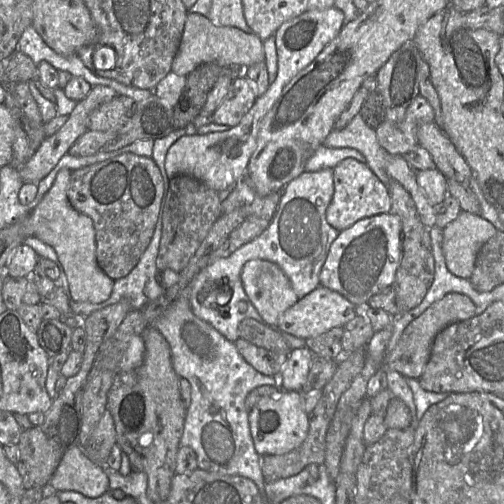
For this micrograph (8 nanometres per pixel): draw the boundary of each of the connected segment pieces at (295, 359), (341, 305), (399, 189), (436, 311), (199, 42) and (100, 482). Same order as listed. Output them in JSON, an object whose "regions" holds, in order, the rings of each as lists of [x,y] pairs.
{"regions":[[[[307,346],[291,350],[279,374],[281,389],[302,393],[313,358],[314,355]]],[[[319,286],[285,311],[279,319],[277,328],[306,340],[335,327],[343,328],[359,312],[362,312],[362,308],[355,306],[338,292]]],[[[395,180],[391,181],[388,189],[392,201],[391,212],[400,218],[402,225],[402,257],[392,287],[396,290],[397,306],[401,313],[405,313],[418,306],[431,287],[435,276],[435,260],[432,252],[423,244],[422,233],[425,227],[413,198],[409,192]]],[[[456,292],[446,294],[432,303],[405,328],[395,348],[385,354],[380,368],[384,371],[396,371],[404,377],[419,379],[429,361],[432,344],[437,334],[447,326],[468,320],[475,315],[476,306],[468,296]]],[[[188,13],[171,71],[187,76],[197,67],[206,63],[216,63],[226,68],[244,69],[263,61],[265,61],[263,41],[254,33],[246,33],[235,27],[216,26],[204,15]]],[[[80,446],[63,454],[49,484],[58,491],[75,491],[97,498],[109,491],[106,471],[91,463]]]]}

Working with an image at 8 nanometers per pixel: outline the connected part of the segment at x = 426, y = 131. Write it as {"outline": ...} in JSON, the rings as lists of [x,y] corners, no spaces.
{"outline":[[[433,121],[419,125],[418,144],[424,147],[434,161],[434,166],[447,178],[468,183],[473,171],[458,152],[449,137]]]}

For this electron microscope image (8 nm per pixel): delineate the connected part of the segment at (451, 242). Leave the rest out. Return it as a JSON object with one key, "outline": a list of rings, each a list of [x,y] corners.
{"outline":[[[461,211],[458,217],[443,229],[442,249],[448,270],[455,276],[469,279],[481,247],[493,237],[498,230],[480,215]]]}

